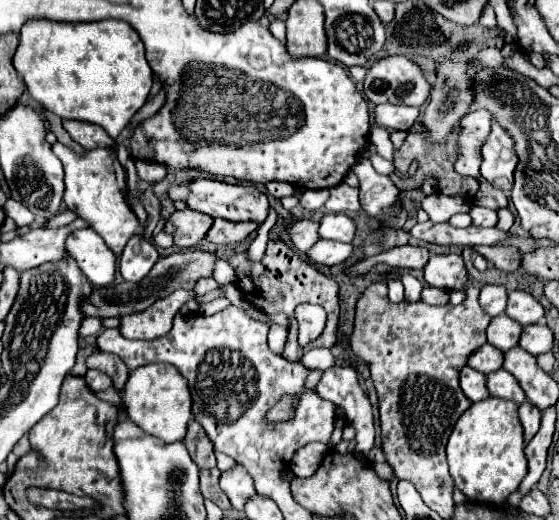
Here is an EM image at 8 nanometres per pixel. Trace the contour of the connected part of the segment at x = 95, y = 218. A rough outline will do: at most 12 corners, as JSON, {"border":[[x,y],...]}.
{"border":[[51,146],[65,204],[121,254],[143,234],[113,148]]}

